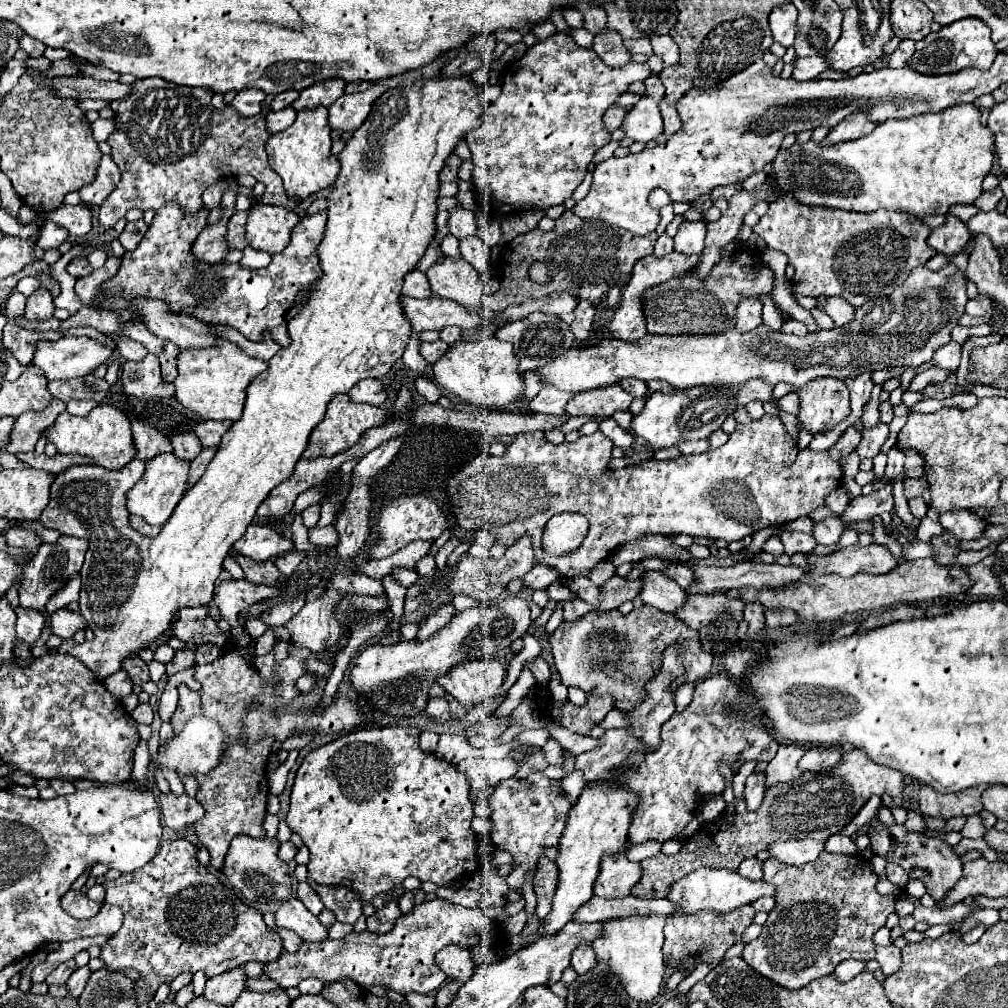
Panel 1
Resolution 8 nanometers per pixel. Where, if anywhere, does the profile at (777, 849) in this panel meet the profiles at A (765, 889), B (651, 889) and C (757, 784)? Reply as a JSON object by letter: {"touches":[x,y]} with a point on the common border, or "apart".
{"A":"apart","B":{"touches":[793,839]},"C":"apart"}

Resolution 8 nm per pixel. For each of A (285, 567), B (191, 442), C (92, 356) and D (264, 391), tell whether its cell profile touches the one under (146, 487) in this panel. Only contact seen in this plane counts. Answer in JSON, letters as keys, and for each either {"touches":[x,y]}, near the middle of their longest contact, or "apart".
{"A":"apart","B":{"touches":[180,459]},"C":"apart","D":{"touches":[131,487]}}

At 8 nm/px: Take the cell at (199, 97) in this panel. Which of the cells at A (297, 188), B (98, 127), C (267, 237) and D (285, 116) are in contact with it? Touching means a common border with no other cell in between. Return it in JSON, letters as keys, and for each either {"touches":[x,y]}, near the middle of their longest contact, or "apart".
{"A":{"touches":[276,172]},"B":{"touches":[113,130]},"C":{"touches":[276,205]},"D":{"touches":[266,126]}}

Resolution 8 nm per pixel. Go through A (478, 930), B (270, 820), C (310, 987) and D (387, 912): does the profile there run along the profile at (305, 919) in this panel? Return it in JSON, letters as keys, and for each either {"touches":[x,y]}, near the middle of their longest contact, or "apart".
{"A":{"touches":[314,941]},"B":"apart","C":"apart","D":"apart"}

